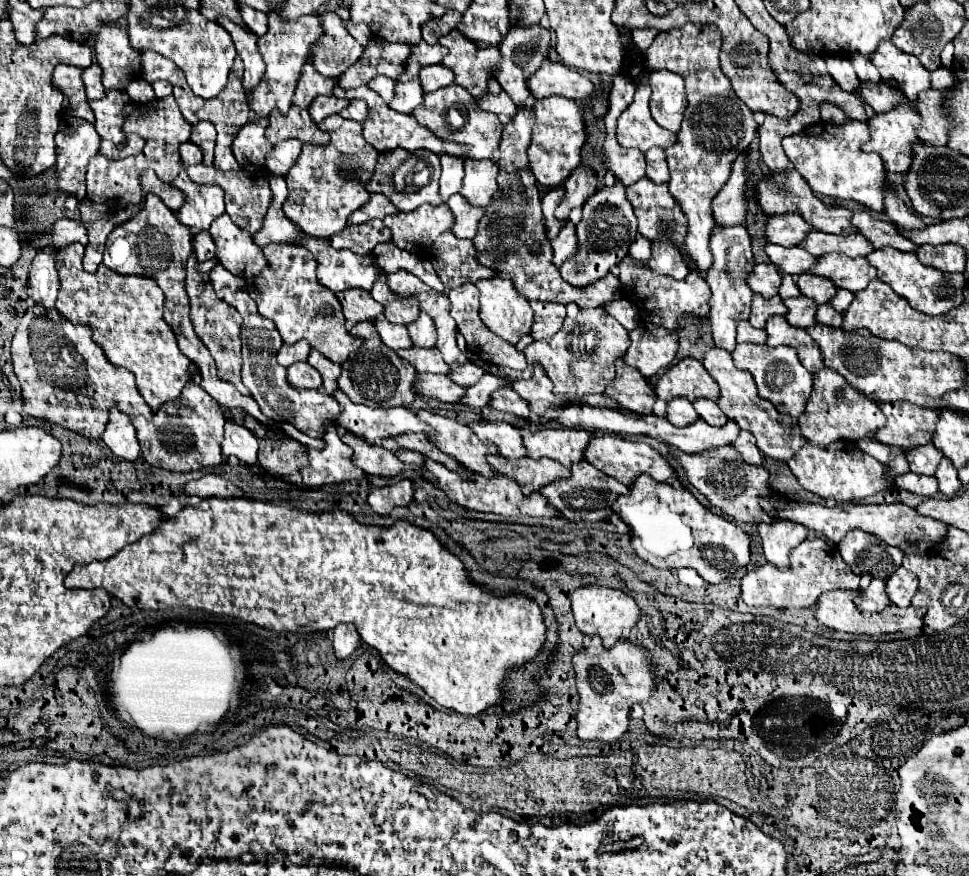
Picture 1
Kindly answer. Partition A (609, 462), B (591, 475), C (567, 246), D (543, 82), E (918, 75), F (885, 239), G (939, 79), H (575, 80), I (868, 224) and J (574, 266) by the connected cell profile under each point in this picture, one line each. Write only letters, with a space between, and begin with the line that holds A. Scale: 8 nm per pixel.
A
B
C
D H
E
F I
G
J

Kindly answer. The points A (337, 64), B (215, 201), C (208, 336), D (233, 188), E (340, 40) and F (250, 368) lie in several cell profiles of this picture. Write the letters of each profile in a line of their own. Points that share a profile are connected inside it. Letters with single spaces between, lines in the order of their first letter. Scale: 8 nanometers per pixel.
A E
B
C
D
F

